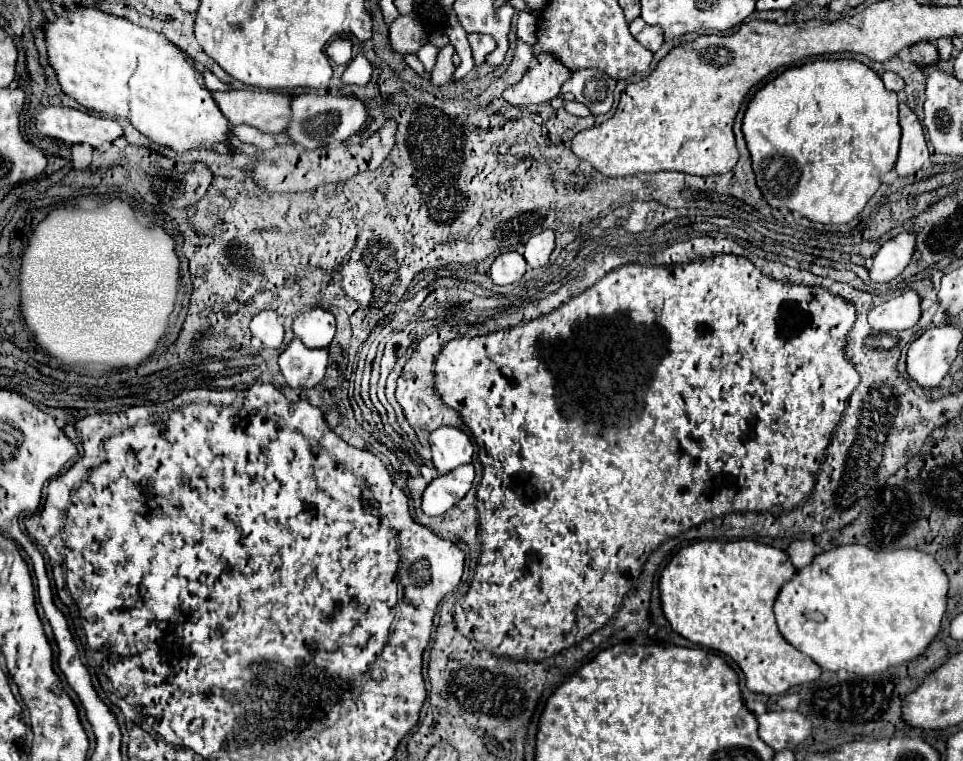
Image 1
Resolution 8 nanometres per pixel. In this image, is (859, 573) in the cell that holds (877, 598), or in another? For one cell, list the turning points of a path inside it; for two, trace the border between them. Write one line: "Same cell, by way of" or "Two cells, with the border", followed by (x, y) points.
Same cell, by way of (867, 586)

